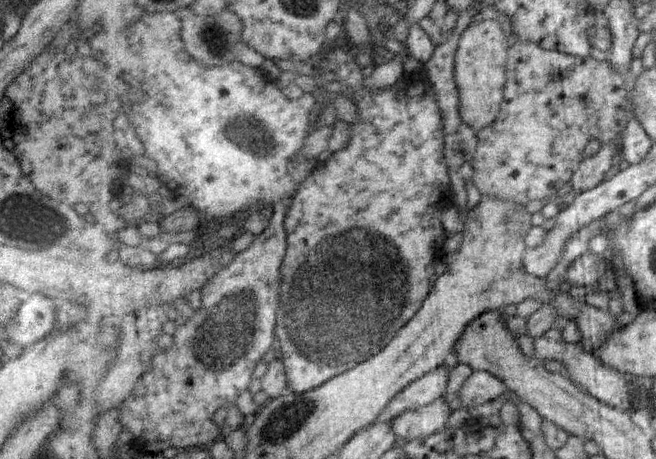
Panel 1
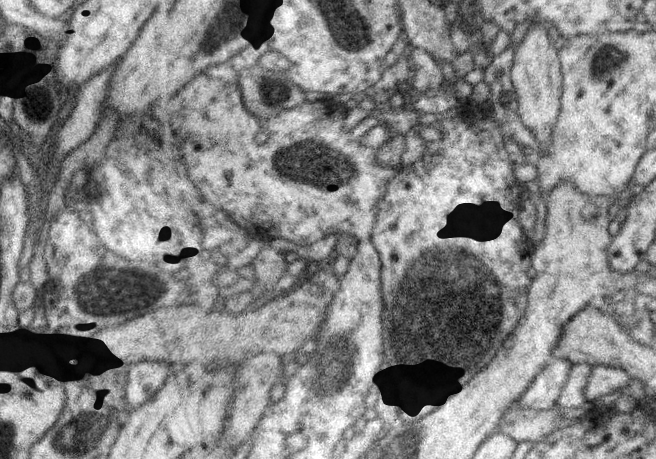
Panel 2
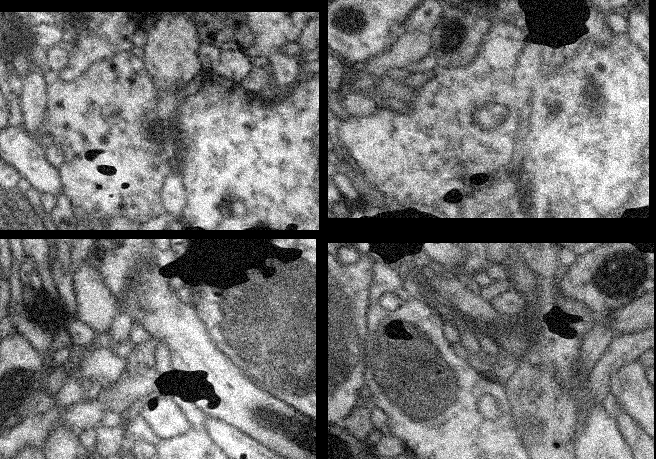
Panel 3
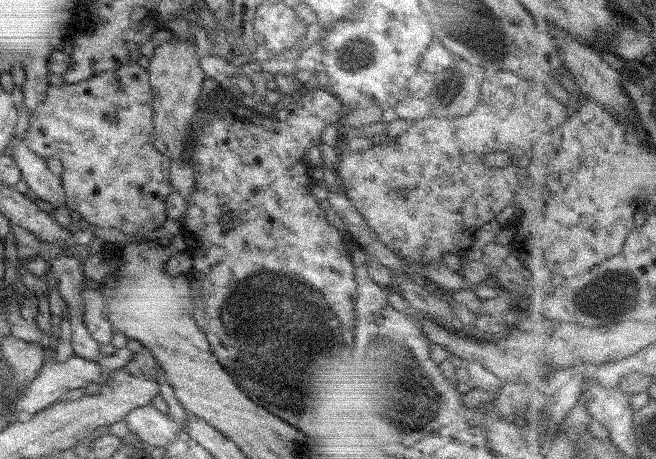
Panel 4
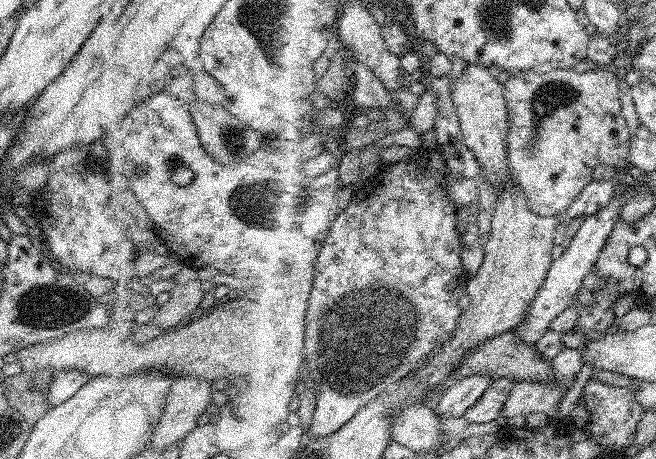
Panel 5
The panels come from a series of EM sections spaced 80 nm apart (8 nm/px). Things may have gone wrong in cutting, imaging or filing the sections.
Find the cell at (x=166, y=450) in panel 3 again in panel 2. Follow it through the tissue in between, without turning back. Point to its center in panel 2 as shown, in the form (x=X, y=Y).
(x=526, y=425)

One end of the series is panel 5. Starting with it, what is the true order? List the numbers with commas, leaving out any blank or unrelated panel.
5, 2, 1, 4, 3

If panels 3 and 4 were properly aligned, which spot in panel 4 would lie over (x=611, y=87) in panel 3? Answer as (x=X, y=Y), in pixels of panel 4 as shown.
(x=612, y=136)

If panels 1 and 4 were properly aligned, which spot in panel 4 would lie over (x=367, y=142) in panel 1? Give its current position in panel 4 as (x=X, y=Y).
(x=277, y=186)

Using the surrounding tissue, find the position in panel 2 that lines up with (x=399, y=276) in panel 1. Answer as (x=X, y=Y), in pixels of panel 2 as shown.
(x=493, y=283)

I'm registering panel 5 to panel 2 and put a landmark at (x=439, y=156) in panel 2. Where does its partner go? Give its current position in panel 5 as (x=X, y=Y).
(x=384, y=177)

